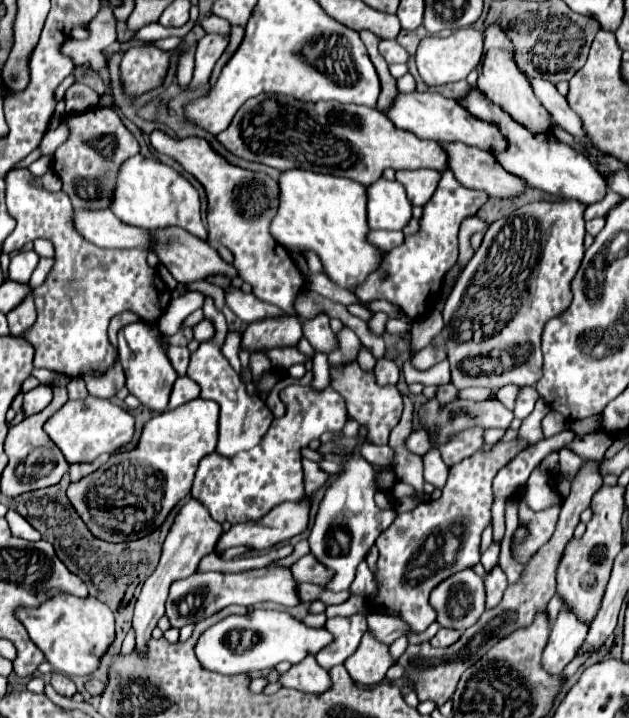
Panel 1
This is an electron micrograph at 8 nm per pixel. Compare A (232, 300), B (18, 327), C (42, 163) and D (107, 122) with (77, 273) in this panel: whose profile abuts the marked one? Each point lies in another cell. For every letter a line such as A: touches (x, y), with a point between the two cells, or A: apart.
A: apart
B: touches (36, 315)
C: touches (31, 171)
D: touches (69, 198)

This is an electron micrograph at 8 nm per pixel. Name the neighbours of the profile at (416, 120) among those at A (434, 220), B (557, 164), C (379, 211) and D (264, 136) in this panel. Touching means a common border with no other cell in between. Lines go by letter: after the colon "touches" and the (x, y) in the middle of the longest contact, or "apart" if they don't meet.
A: apart
B: touches (486, 120)
C: apart
D: touches (411, 132)

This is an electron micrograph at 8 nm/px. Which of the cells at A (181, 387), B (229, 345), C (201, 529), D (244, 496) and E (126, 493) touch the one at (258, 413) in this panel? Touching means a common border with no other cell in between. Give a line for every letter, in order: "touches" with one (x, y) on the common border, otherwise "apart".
A: touches (195, 382)
B: touches (223, 354)
C: apart
D: touches (250, 448)
E: touches (218, 416)

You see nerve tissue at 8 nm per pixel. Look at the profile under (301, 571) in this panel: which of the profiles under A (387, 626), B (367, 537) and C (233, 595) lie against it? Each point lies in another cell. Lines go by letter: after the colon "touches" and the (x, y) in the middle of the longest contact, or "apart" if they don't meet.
A: apart
B: touches (324, 565)
C: touches (292, 576)

